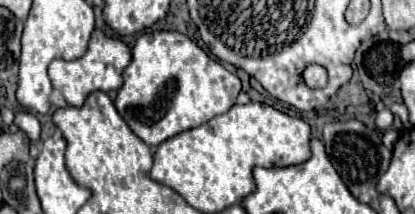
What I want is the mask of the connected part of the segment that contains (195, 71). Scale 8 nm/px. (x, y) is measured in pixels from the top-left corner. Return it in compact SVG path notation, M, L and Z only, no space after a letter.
M152 32L136 40L132 48L132 62L124 70L124 86L118 90L118 98L114 104L120 116L132 128L132 132L140 136L148 146L156 148L164 140L184 130L202 126L206 120L228 112L234 106L238 92L240 80L236 78L236 74L228 72L222 64L208 58L206 52L196 46L196 42L190 42L186 36L178 32Z

